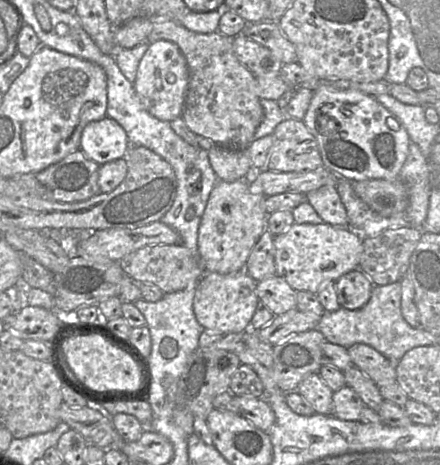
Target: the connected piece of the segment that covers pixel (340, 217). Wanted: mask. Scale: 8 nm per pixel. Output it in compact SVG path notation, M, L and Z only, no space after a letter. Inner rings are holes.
M325 185L306 194L307 202L322 220L335 227L350 228L346 209L335 185Z

